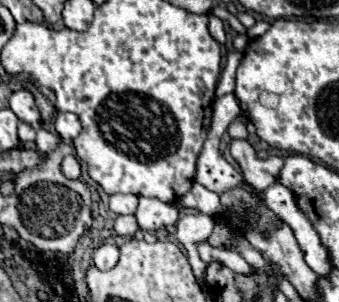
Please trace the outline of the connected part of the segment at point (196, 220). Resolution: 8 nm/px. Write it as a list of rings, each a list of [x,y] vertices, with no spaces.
[[[196,214],[196,216],[184,216],[182,220],[178,220],[178,232],[176,238],[184,244],[184,248],[188,250],[188,260],[194,272],[194,276],[198,278],[198,282],[204,282],[204,272],[206,272],[206,263],[199,257],[197,248],[198,242],[208,240],[208,236],[212,234],[214,228],[214,220],[206,214]]]

